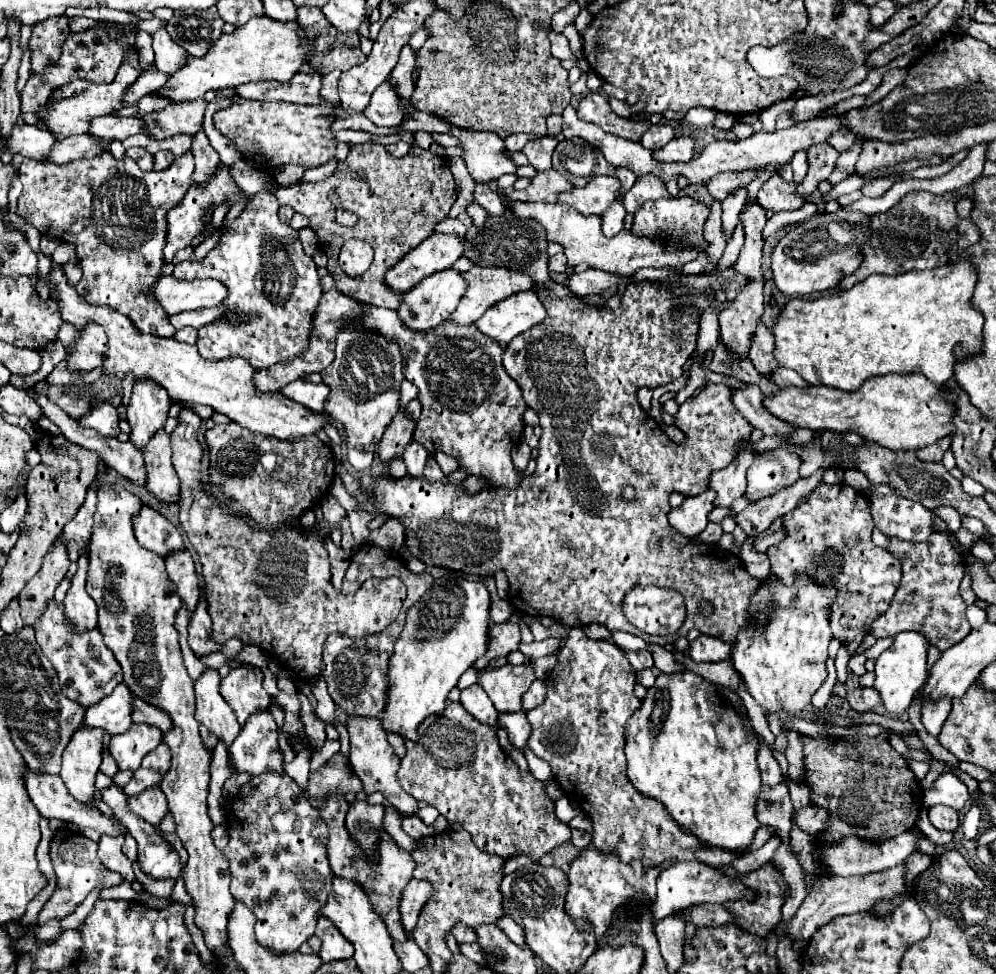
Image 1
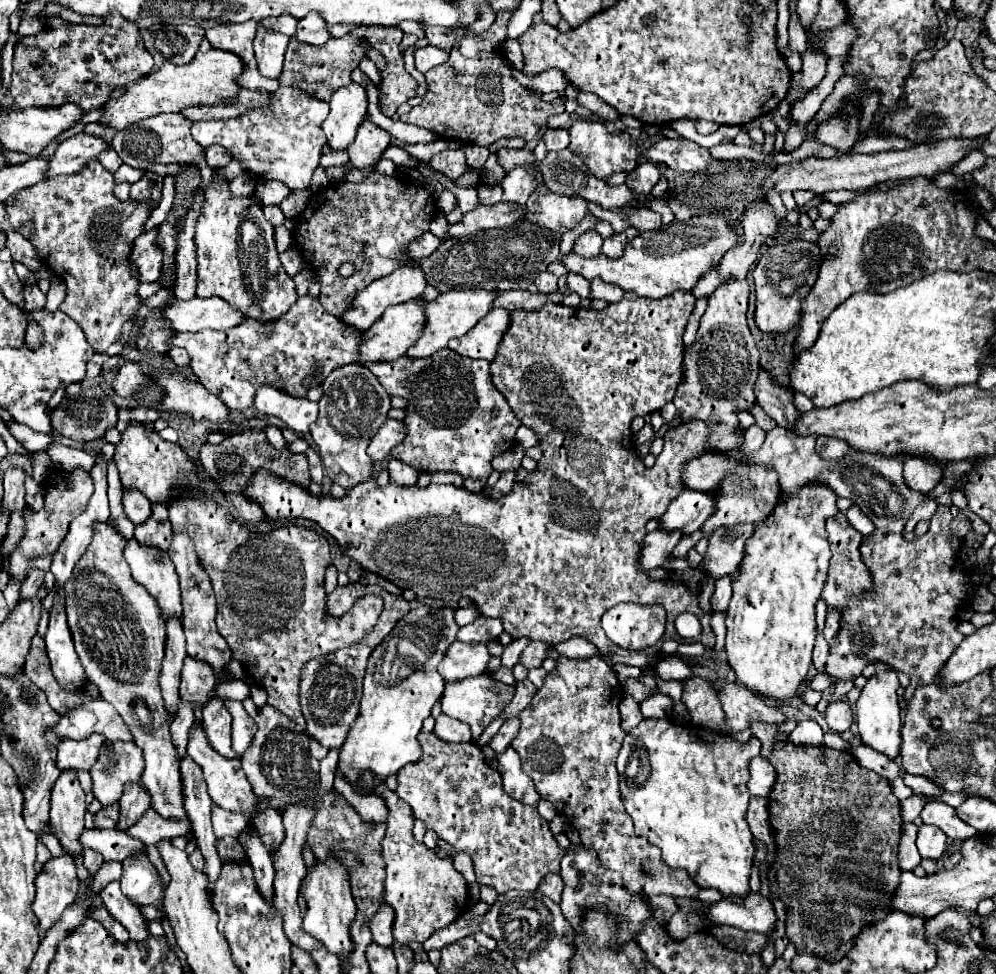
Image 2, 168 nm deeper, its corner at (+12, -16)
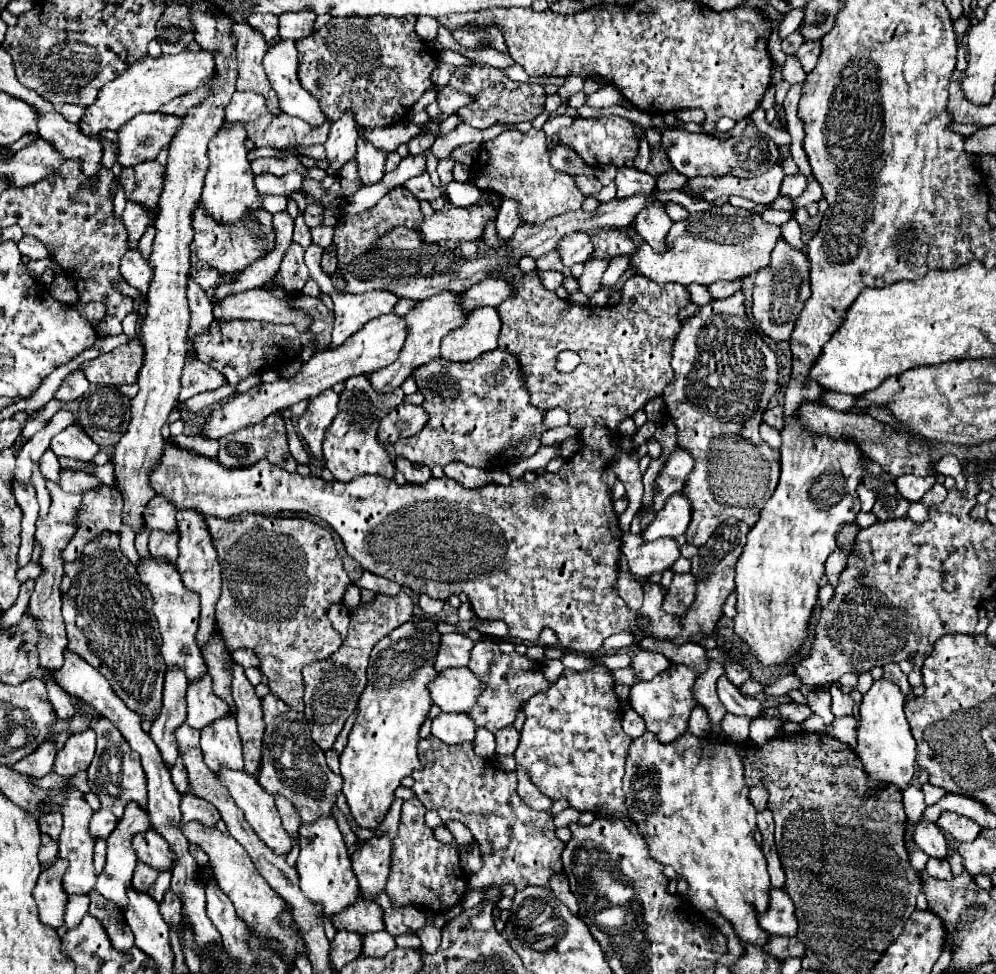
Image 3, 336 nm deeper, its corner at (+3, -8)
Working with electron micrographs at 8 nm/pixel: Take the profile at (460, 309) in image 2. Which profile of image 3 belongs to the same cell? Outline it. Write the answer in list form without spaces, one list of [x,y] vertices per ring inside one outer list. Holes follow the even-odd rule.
[[[443,292],[439,296],[433,296],[429,300],[423,300],[423,302],[417,302],[405,316],[405,324],[407,324],[407,338],[405,338],[405,344],[397,356],[397,360],[381,370],[375,370],[369,380],[375,388],[375,392],[379,394],[385,394],[385,392],[391,392],[393,388],[401,386],[411,374],[415,368],[435,360],[439,356],[439,342],[445,334],[449,334],[451,330],[459,328],[463,324],[463,320],[467,318],[467,312],[463,312],[463,308],[459,306],[459,294],[453,294],[453,292]]]

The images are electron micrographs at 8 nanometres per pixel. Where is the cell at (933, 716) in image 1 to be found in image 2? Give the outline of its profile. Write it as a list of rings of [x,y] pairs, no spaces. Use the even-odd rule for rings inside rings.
[[[940,504],[930,520],[930,530],[924,536],[916,538],[914,542],[906,542],[900,534],[898,536],[892,532],[882,534],[878,530],[874,530],[874,534],[862,540],[860,554],[874,574],[874,592],[870,594],[868,600],[866,598],[852,600],[850,608],[842,612],[838,644],[830,648],[826,674],[840,680],[850,680],[860,676],[868,662],[882,660],[888,666],[896,668],[898,672],[910,676],[910,686],[904,692],[904,698],[908,700],[910,696],[914,696],[918,686],[926,686],[936,680],[938,670],[944,666],[944,662],[950,658],[950,654],[958,648],[958,644],[964,638],[956,630],[956,624],[958,608],[966,602],[968,596],[968,574],[960,560],[962,540],[950,532],[950,522],[952,522],[950,510]]]

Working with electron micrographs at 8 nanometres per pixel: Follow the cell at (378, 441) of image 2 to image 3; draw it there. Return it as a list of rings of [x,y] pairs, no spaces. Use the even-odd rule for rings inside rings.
[[[399,404],[393,408],[379,424],[377,438],[383,444],[395,444],[401,438],[409,438],[415,432],[419,432],[427,424],[427,412],[421,406],[413,404]]]

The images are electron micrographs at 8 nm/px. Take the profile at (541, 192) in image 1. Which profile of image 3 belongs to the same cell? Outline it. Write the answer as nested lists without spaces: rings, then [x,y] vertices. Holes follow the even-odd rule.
[[[445,204],[443,210],[423,218],[423,226],[417,232],[425,244],[439,244],[445,240],[475,240],[477,236],[483,236],[485,224],[495,220],[495,216],[497,212],[491,206],[457,208],[453,204]]]

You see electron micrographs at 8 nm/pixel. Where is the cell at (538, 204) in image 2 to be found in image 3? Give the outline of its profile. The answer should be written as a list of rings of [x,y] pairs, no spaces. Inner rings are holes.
[[[531,128],[529,132],[505,130],[495,140],[485,142],[473,164],[473,186],[491,190],[503,198],[513,198],[519,204],[519,218],[523,224],[543,224],[545,220],[569,210],[579,210],[585,196],[575,186],[569,174],[551,168],[545,132]]]

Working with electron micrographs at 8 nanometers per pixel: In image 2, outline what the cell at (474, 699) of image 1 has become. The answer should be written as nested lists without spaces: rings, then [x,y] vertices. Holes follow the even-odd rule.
[[[440,714],[436,718],[436,726],[434,726],[434,734],[444,740],[444,742],[470,742],[470,726],[462,724],[460,720],[454,720],[446,714]]]

